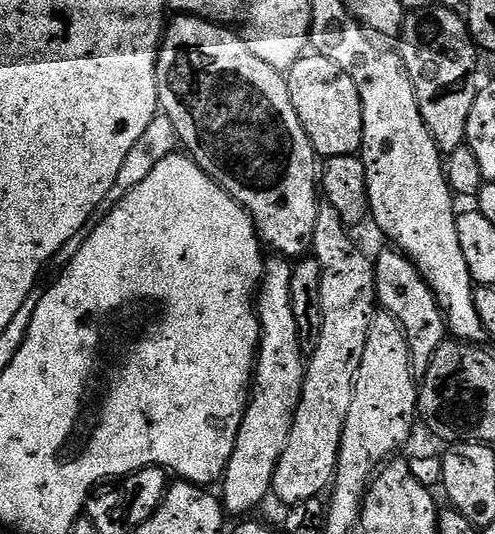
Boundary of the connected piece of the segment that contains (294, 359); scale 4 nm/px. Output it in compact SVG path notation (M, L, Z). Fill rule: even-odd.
M274 254L265 261L260 299L256 304L260 338L252 391L240 422L232 458L220 481L220 499L225 511L235 512L238 516L252 511L271 495L276 466L280 462L280 454L284 454L284 446L288 446L288 434L292 434L294 415L302 397L307 357L298 341L296 314L292 311L293 273L291 261L285 256Z

